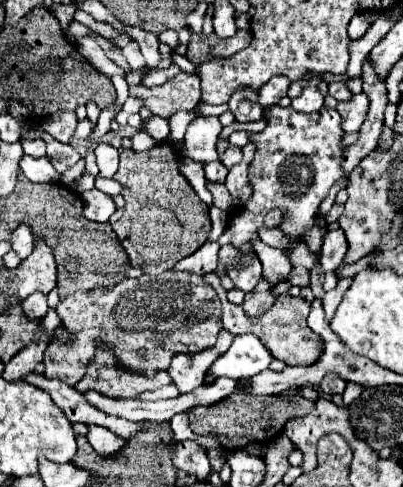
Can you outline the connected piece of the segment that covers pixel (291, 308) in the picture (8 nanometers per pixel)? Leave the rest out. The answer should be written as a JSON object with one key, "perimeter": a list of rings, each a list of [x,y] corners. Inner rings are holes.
{"perimeter":[[[205,274],[203,278],[209,284],[215,284],[215,290],[221,296],[221,304],[223,304],[223,316],[221,318],[223,318],[223,328],[227,332],[231,332],[233,336],[239,336],[239,334],[253,334],[253,336],[257,336],[263,342],[263,346],[271,352],[271,356],[281,360],[281,362],[285,362],[287,366],[311,366],[311,364],[315,364],[319,360],[323,340],[321,340],[321,336],[317,336],[307,326],[307,316],[309,316],[309,310],[311,310],[311,302],[307,302],[303,298],[293,298],[289,294],[281,294],[277,298],[277,302],[265,314],[249,318],[249,316],[245,316],[241,306],[233,306],[227,300],[227,292],[221,288],[219,276]]]}

